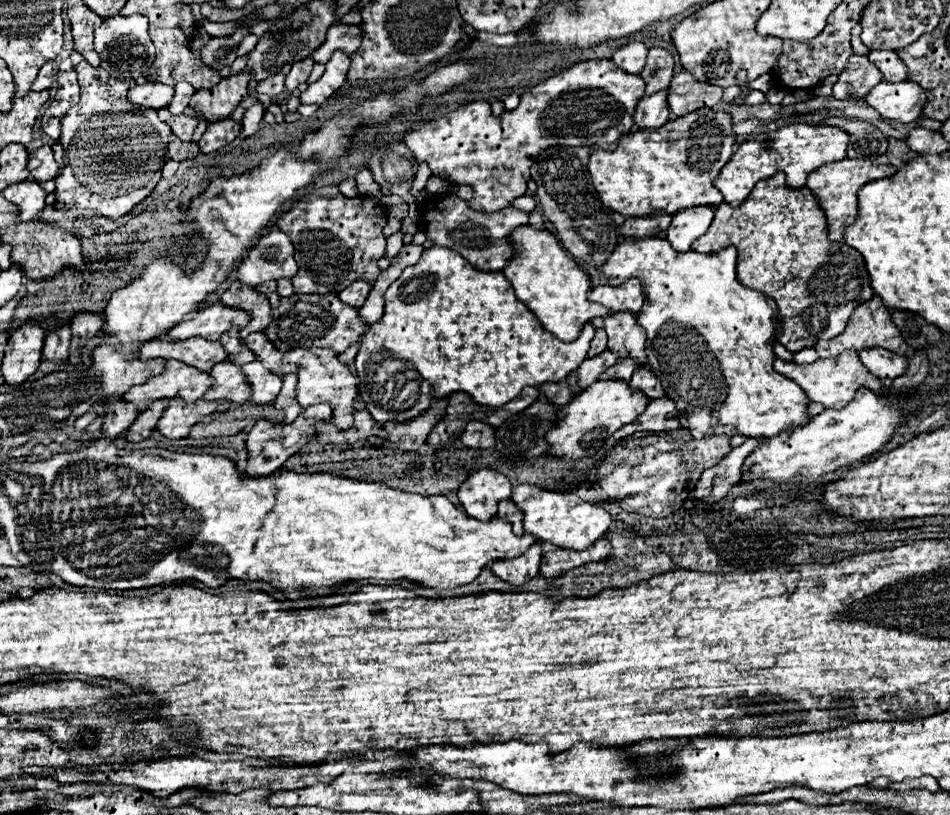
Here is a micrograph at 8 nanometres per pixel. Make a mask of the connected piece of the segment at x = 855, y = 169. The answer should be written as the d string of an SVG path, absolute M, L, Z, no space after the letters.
M842 159L836 163L828 163L816 171L812 171L807 177L806 187L816 195L820 209L826 215L828 221L828 239L830 241L842 241L844 237L844 229L848 225L852 225L856 221L856 213L858 213L858 199L856 193L862 185L882 179L882 177L890 177L896 173L896 167L892 165L872 165L868 161L854 161L854 159Z

